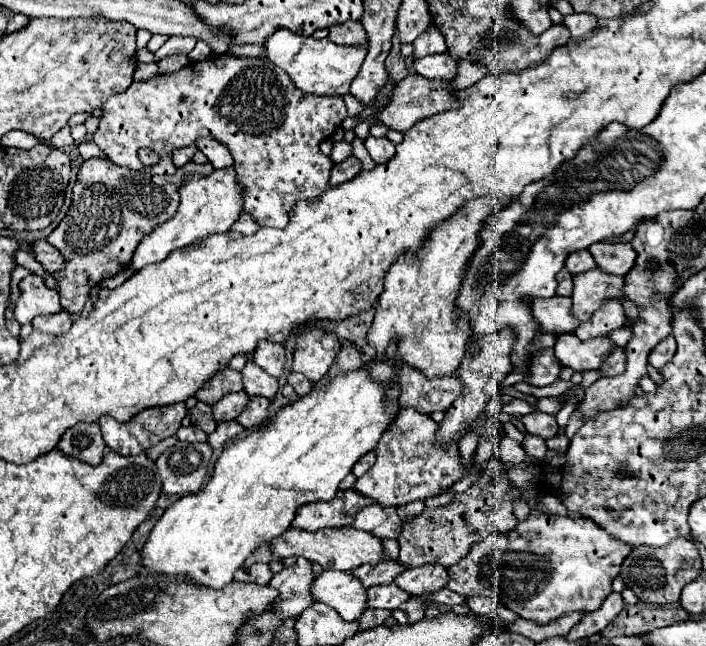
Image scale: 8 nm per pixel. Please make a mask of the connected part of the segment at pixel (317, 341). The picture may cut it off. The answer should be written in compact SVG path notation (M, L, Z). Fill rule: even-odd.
M310 328L298 336L292 370L304 374L310 382L316 382L328 372L340 348L342 346L336 334L326 334L318 328Z

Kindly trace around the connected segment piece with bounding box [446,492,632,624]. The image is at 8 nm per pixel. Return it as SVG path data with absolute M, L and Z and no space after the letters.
M548 492L514 530L490 534L474 544L458 564L450 566L446 588L466 598L494 596L520 618L548 624L572 612L598 610L612 592L612 580L630 552L630 544L612 540L596 522L570 512Z

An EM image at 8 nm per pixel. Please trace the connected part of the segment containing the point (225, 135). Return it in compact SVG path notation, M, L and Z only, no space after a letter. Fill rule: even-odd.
M224 54L192 62L174 74L132 82L124 94L112 96L112 100L102 106L100 126L92 140L116 166L146 170L150 174L172 174L178 170L172 162L176 150L194 146L200 138L214 138L224 144L234 158L244 212L250 214L258 226L284 228L288 224L288 212L298 200L320 196L328 188L332 160L320 152L320 142L330 138L344 118L346 106L342 96L314 96L300 92L290 76L268 58L234 58ZM144 146L158 152L158 164L144 166L138 160L138 150Z

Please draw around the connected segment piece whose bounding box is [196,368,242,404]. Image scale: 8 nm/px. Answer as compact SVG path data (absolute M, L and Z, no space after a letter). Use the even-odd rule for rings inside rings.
M224 368L204 388L200 388L200 392L196 392L196 398L206 404L216 404L222 396L230 392L238 392L240 388L242 388L240 374L232 372L230 368Z

